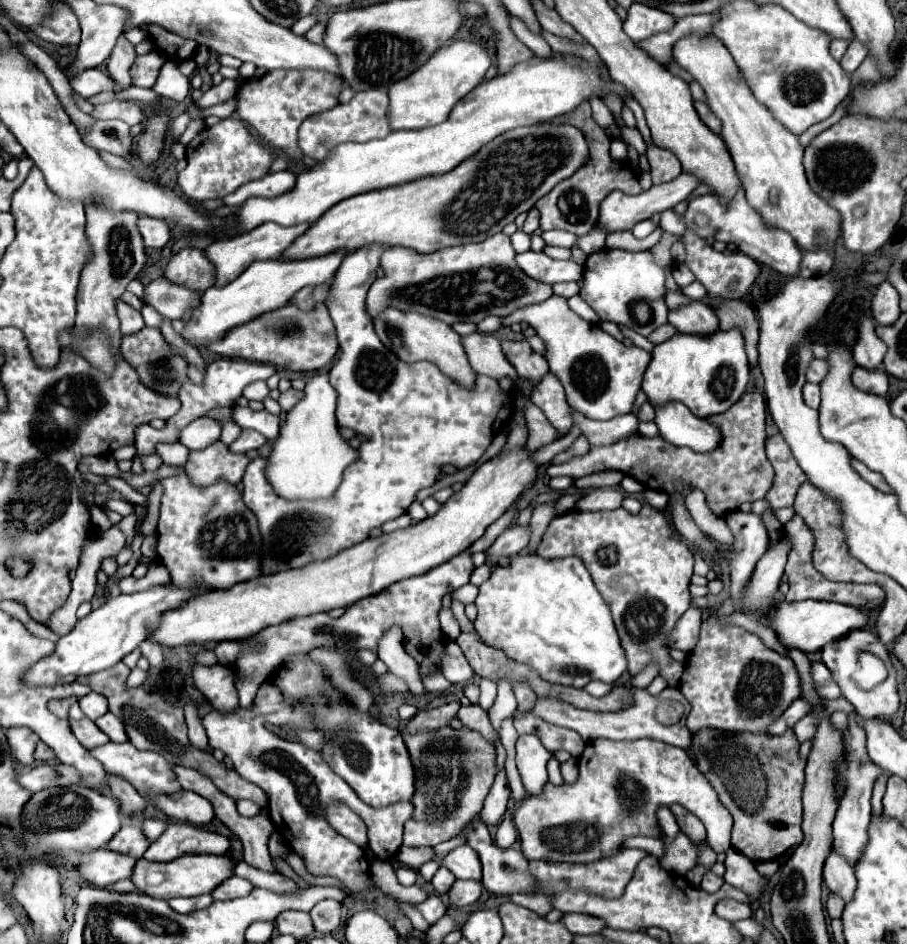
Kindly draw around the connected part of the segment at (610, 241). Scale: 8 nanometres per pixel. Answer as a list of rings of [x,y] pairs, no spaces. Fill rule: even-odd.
[[[653,230],[647,238],[637,240],[631,232],[611,232],[607,236],[605,246],[607,248],[621,248],[621,250],[631,250],[631,252],[641,252],[641,250],[649,250],[653,248],[661,238],[661,230]]]

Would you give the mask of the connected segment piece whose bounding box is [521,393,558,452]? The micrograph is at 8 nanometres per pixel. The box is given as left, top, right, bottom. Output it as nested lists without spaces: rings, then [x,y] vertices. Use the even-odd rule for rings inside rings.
[[[521,394],[525,402],[524,417],[529,432],[525,447],[527,450],[534,452],[540,447],[555,441],[558,433],[543,412],[529,401],[530,399],[525,394]]]

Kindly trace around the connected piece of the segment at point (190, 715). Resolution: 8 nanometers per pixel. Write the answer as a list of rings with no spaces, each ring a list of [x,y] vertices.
[[[191,702],[191,706],[185,706],[185,720],[187,720],[187,726],[189,726],[189,740],[193,742],[193,746],[205,750],[207,748],[207,734],[203,730],[201,718],[199,718],[193,702]]]

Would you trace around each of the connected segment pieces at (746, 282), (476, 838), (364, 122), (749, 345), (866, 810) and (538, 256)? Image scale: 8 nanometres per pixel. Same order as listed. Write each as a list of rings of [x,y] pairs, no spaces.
[[[685,234],[683,240],[685,240],[685,248],[687,248],[685,264],[695,274],[695,278],[707,288],[707,294],[711,300],[713,298],[715,300],[717,298],[743,298],[747,294],[747,290],[751,288],[751,284],[755,282],[755,278],[759,276],[759,264],[741,252],[733,252],[733,254],[715,252],[705,240],[701,240],[695,234]]]
[[[475,822],[467,828],[469,836],[467,836],[467,844],[471,848],[475,848],[479,852],[481,858],[481,866],[483,866],[483,886],[485,890],[493,892],[493,894],[537,894],[541,892],[541,884],[535,880],[535,876],[529,872],[529,862],[523,856],[521,850],[517,848],[507,848],[501,850],[499,846],[491,844],[491,836],[489,830],[483,822]]]
[[[383,90],[357,92],[351,102],[337,104],[335,108],[331,108],[327,112],[305,118],[305,122],[299,128],[299,148],[303,150],[305,156],[309,156],[313,160],[325,160],[329,150],[335,148],[337,144],[385,138],[391,132],[389,124],[387,124],[387,116],[385,116],[387,104],[389,104],[389,98],[387,98],[387,92],[383,92]]]
[[[707,300],[707,304],[713,308],[713,312],[717,314],[719,318],[719,328],[721,330],[729,330],[733,326],[741,328],[743,336],[745,336],[745,348],[747,348],[747,356],[749,356],[749,364],[755,366],[757,364],[757,340],[759,340],[759,322],[757,322],[757,316],[753,312],[751,306],[747,306],[743,300],[719,300],[717,304],[711,304]]]
[[[849,718],[849,738],[845,744],[847,744],[847,758],[849,758],[847,794],[841,798],[839,810],[835,814],[833,850],[837,854],[843,854],[843,858],[847,858],[847,862],[851,862],[851,868],[855,868],[869,842],[867,830],[869,830],[869,822],[871,822],[871,790],[873,790],[877,776],[881,774],[881,768],[869,760],[867,750],[865,750],[865,732],[853,718]]]
[[[523,252],[515,256],[519,270],[537,282],[557,284],[557,282],[579,282],[583,278],[583,268],[573,260],[553,260],[543,252]]]

